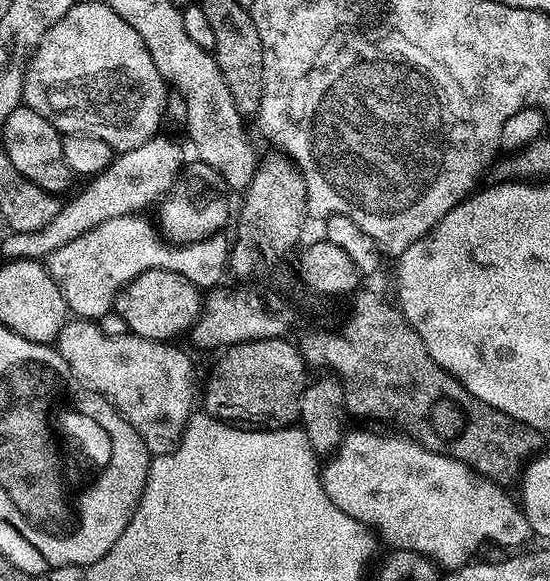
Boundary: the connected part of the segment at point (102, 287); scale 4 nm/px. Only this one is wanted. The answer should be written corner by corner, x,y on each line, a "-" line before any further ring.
140,215
109,218
93,230
65,242
46,257
45,267
48,274
57,282
65,298
68,309
76,317
98,321
100,316
115,307
115,296
137,274
150,268
173,270
200,290
210,290
220,283
219,280
229,268
229,240
226,235
216,234
196,244
172,246
157,233
156,227
146,224

